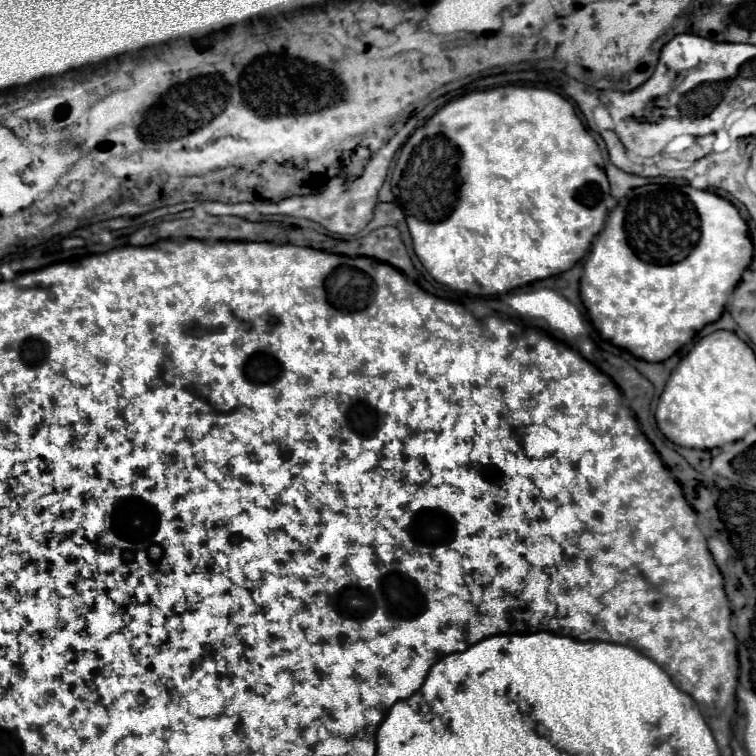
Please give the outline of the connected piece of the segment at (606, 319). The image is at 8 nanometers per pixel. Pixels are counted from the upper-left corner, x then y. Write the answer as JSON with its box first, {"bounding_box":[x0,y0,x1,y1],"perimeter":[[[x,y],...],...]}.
{"bounding_box":[580,184,753,362],"perimeter":[[[647,184],[641,188],[631,190],[625,198],[619,200],[619,204],[615,206],[615,210],[609,214],[609,220],[605,224],[605,228],[601,230],[601,234],[595,238],[593,246],[585,259],[583,275],[580,280],[580,296],[589,312],[591,322],[595,324],[595,328],[599,330],[599,334],[609,340],[611,344],[629,350],[633,356],[647,360],[647,362],[663,362],[669,356],[673,356],[681,346],[685,346],[687,342],[691,342],[695,338],[695,334],[709,322],[715,322],[727,304],[727,298],[731,296],[733,288],[737,286],[737,282],[741,280],[743,270],[751,264],[751,256],[753,256],[753,244],[749,240],[747,234],[747,224],[745,220],[739,216],[739,210],[725,198],[717,196],[715,192],[709,190],[695,190],[693,186],[685,184],[685,186],[673,186],[673,184]]]}

